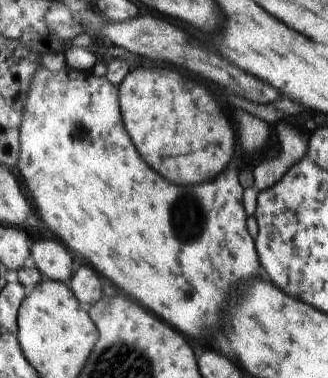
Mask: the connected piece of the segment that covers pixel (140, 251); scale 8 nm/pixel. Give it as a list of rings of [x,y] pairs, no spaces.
[[[40,65],[34,81],[31,82],[26,106],[24,107],[23,121],[20,122],[20,153],[18,171],[22,179],[25,179],[28,193],[32,193],[32,203],[36,203],[36,215],[38,215],[50,232],[56,231],[57,241],[72,249],[72,252],[86,253],[86,259],[92,263],[92,267],[112,283],[116,283],[124,293],[140,301],[144,307],[148,307],[152,313],[162,317],[172,327],[180,329],[184,335],[190,335],[194,339],[200,339],[206,335],[208,329],[218,331],[222,327],[222,317],[228,305],[232,303],[232,293],[238,289],[238,285],[248,283],[248,279],[256,277],[260,271],[260,259],[256,253],[255,239],[246,229],[246,210],[242,203],[244,188],[240,185],[238,177],[238,165],[236,159],[212,181],[198,183],[198,185],[176,185],[168,183],[162,175],[158,175],[152,167],[140,159],[130,135],[126,133],[122,115],[120,115],[119,87],[116,87],[106,76],[96,77],[92,71],[78,71],[66,66],[62,71],[48,71],[48,68]]]

